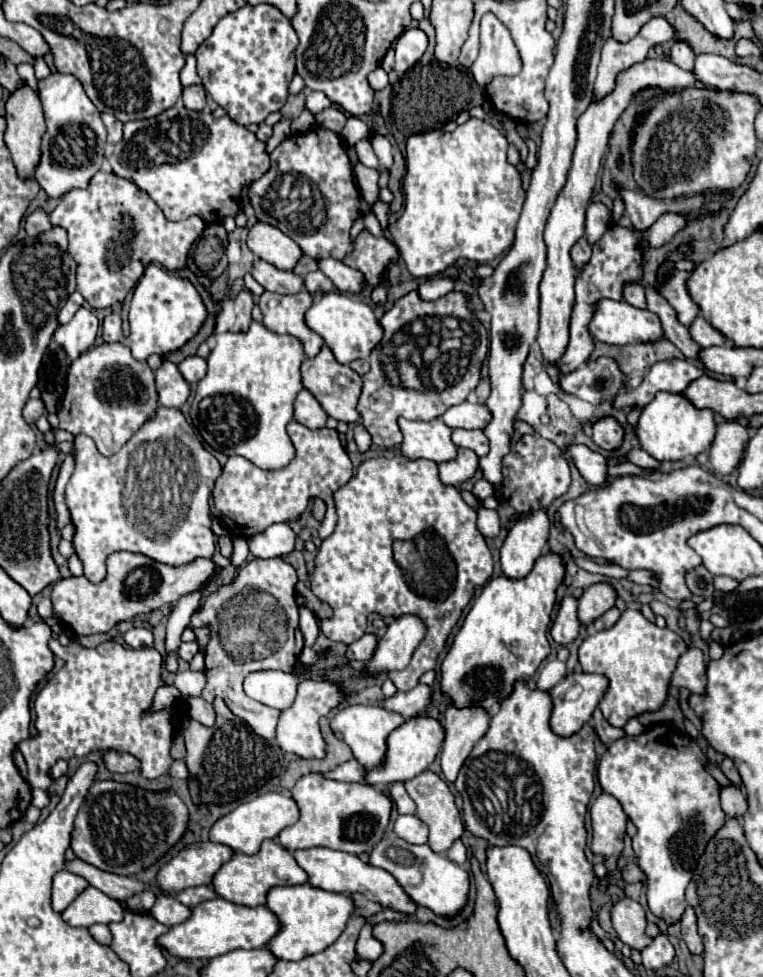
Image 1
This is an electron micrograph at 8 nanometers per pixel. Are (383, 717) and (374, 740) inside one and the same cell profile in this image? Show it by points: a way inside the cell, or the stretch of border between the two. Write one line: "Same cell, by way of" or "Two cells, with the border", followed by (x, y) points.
Same cell, by way of (380, 729)

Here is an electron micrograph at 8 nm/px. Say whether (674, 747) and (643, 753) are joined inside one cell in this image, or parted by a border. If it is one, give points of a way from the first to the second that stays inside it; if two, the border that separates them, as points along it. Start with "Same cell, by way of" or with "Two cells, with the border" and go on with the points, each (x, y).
Same cell, by way of (659, 748)

